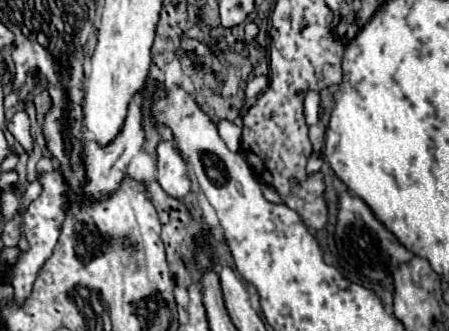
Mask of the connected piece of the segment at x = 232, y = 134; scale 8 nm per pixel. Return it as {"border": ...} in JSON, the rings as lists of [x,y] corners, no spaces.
{"border":[[[219,120],[217,130],[219,130],[219,136],[223,138],[223,142],[227,144],[227,148],[239,150],[239,144],[241,144],[241,128],[237,124],[233,124],[229,120]]]}

